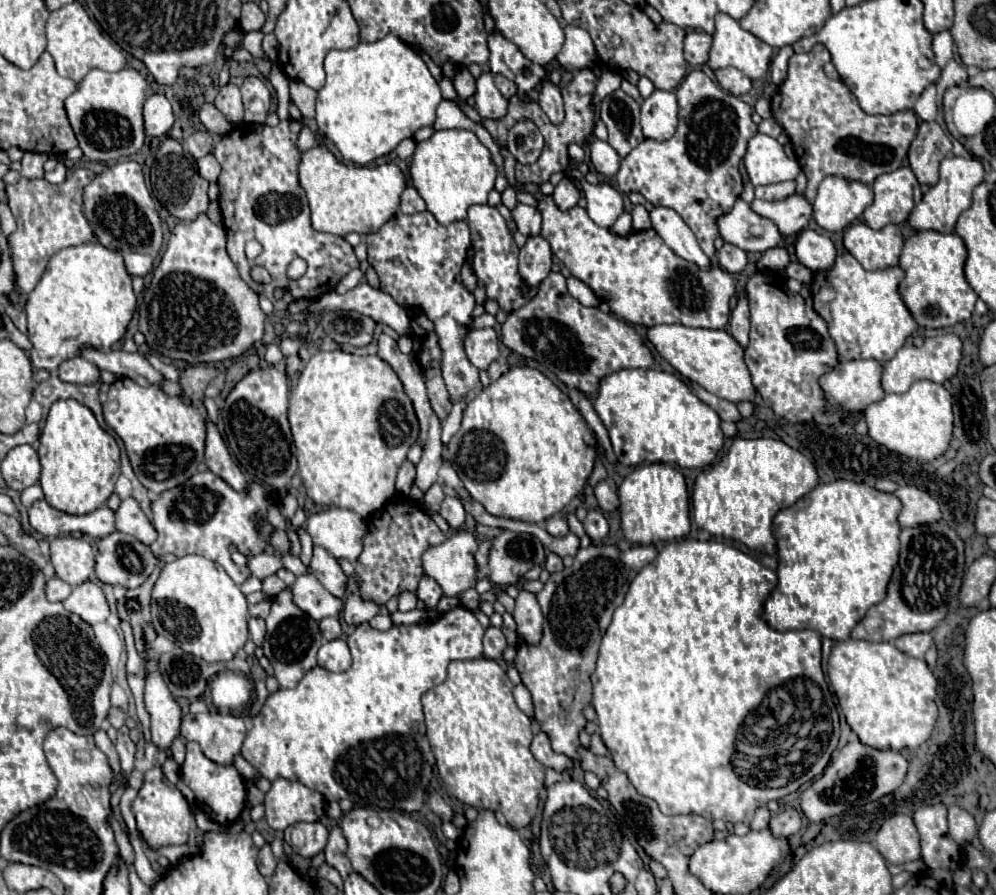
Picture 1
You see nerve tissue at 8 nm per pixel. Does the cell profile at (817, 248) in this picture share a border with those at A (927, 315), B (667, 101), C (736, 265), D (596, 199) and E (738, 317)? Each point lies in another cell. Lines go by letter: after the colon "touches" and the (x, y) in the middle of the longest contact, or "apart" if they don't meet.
A: apart
B: apart
C: apart
D: apart
E: apart

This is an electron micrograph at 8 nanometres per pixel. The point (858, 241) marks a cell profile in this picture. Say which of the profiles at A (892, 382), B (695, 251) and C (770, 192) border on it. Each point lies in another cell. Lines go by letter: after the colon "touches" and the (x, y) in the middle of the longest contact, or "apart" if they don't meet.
A: apart
B: apart
C: apart

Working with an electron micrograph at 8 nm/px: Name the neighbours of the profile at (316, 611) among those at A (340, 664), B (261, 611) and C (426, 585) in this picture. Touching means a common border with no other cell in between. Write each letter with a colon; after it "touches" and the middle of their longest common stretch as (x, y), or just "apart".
A: apart
B: apart
C: apart

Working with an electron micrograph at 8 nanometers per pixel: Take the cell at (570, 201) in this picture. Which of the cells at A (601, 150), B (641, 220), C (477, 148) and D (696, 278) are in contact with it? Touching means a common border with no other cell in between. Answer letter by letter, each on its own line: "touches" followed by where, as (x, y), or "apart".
A: apart
B: apart
C: apart
D: touches (558, 205)

